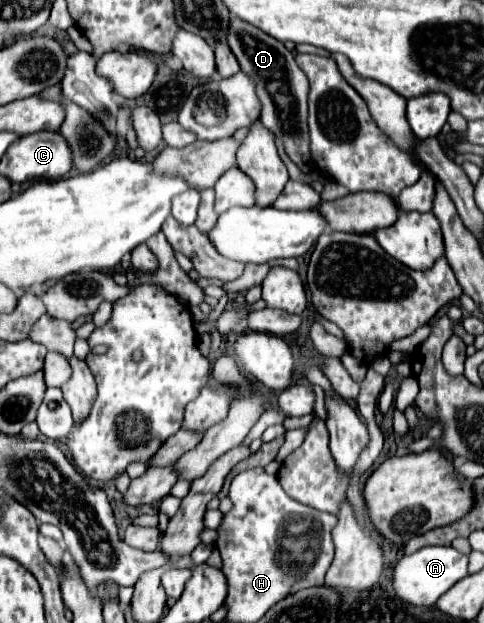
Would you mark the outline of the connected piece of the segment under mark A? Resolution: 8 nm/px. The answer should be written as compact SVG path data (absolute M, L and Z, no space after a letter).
M425 546L415 554L403 556L393 568L395 594L413 606L433 606L441 594L445 594L455 582L467 576L467 556L453 546Z

